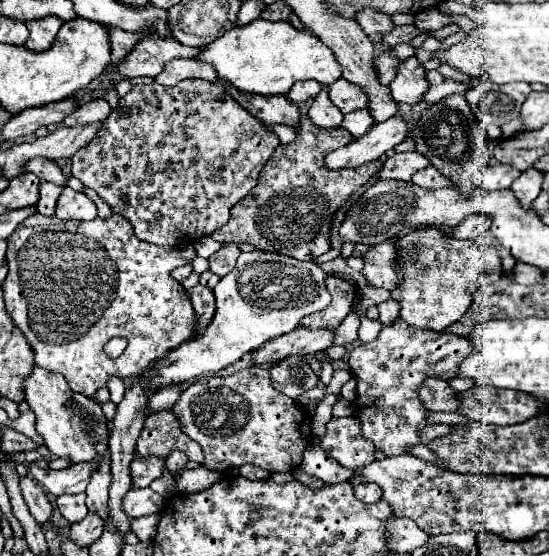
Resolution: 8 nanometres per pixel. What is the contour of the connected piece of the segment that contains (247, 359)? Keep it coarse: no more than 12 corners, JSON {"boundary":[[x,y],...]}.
{"boundary":[[253,352],[246,353],[241,360],[218,372],[228,377],[254,364]]}

